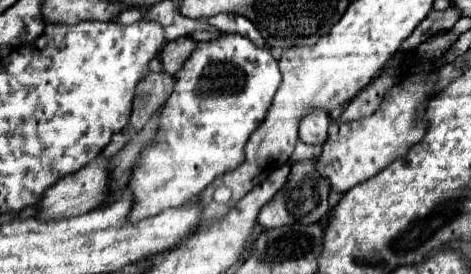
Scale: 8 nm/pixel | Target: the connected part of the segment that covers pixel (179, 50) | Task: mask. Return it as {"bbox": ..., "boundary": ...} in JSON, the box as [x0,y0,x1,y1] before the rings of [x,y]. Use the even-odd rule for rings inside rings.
{"bbox":[161,37,197,75],"boundary":[[[181,37],[181,39],[169,41],[165,45],[165,51],[161,53],[161,63],[165,65],[167,73],[175,75],[185,65],[185,61],[195,51],[195,47],[197,47],[197,41],[193,41],[191,37]]]}

